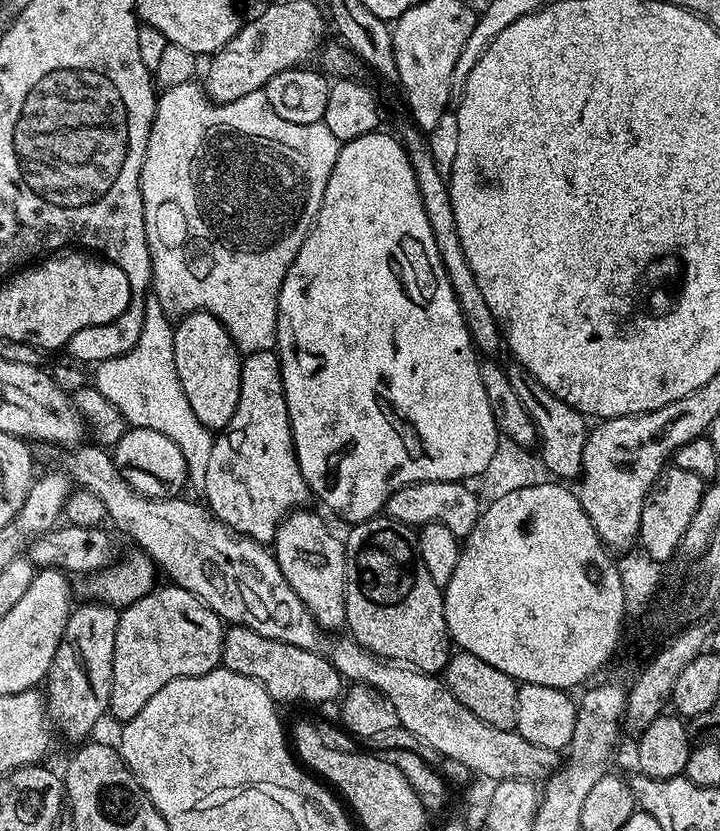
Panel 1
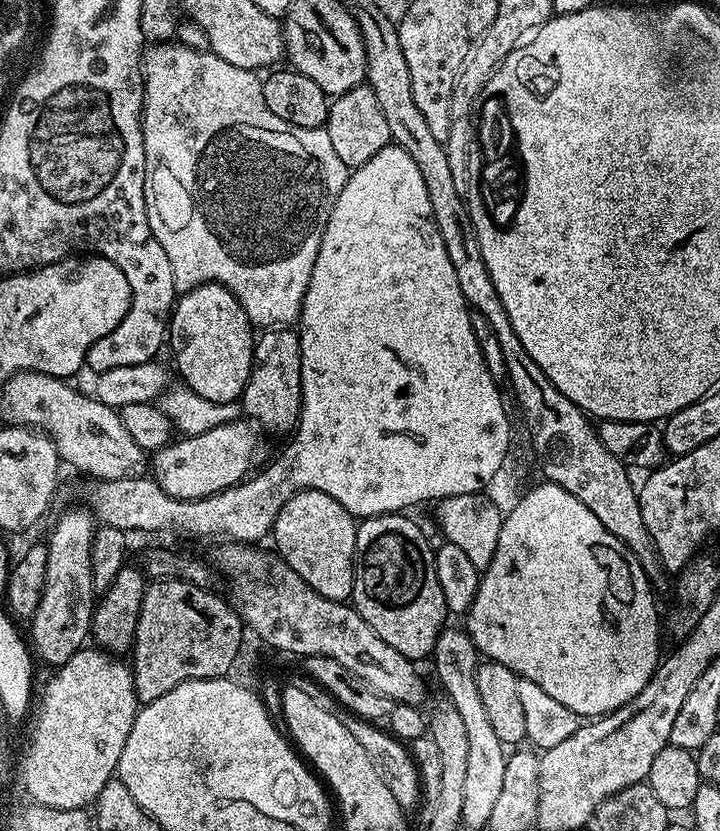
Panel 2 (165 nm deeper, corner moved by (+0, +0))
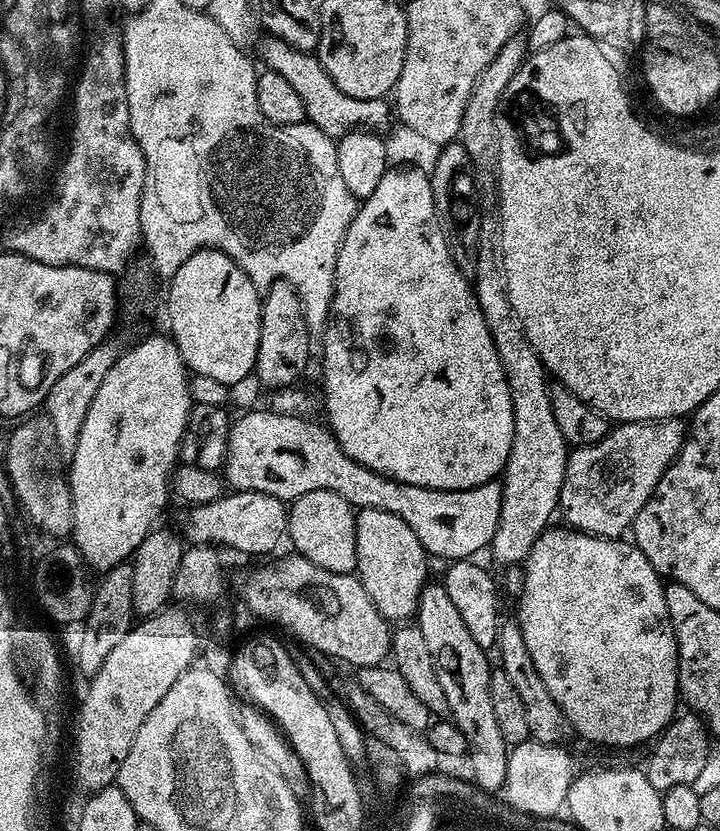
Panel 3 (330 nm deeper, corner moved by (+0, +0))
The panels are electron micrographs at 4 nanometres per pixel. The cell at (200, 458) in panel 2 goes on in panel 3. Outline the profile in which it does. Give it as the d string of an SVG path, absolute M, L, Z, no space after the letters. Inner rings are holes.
M248 410L231 421L228 430L228 453L222 469L223 479L229 489L238 492L261 492L274 498L291 502L302 494L310 494L310 490L330 490L338 494L338 498L346 498L353 509L369 508L370 510L386 510L386 514L394 514L414 530L418 542L422 542L429 557L441 556L444 562L467 560L475 557L491 545L494 530L498 526L498 514L502 510L502 483L499 479L486 482L482 486L474 486L470 490L434 490L426 486L410 486L406 482L398 482L389 476L378 474L362 462L354 462L350 454L338 446L331 431L323 423L315 424L315 419L305 416L282 414L278 410L260 412Z

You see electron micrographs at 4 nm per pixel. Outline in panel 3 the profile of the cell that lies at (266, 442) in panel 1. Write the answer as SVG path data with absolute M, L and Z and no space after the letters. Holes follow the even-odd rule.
M277 282L263 293L260 306L260 337L255 375L265 389L279 390L297 383L308 368L308 355L312 352L313 337L306 326L300 296L290 284Z

